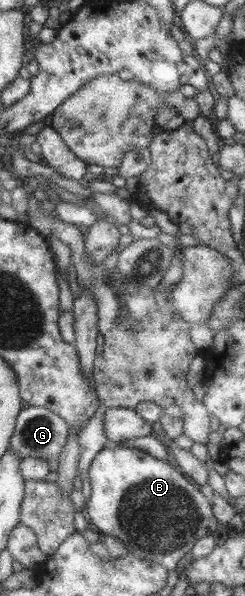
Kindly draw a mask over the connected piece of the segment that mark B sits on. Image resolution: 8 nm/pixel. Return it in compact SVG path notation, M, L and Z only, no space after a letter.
M108 444L91 460L87 474L90 495L85 499L83 512L90 527L100 535L116 537L123 542L130 554L139 559L157 562L167 571L178 570L182 556L190 552L195 541L212 534L217 527L210 500L201 494L200 488L167 461L156 459L138 448Z

